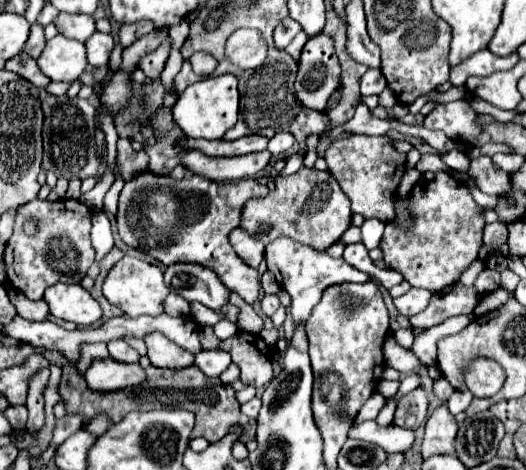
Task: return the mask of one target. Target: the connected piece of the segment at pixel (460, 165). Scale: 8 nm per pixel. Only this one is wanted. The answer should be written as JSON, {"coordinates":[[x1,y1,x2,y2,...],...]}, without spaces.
{"coordinates":[[454,148,454,150,446,152,446,154,442,154,442,160,444,160,454,172,458,172,458,170,466,170,466,166,470,164,468,156,466,156,460,148]]}

